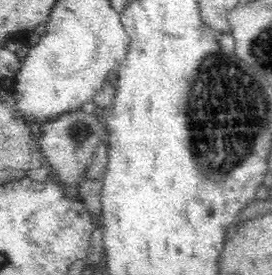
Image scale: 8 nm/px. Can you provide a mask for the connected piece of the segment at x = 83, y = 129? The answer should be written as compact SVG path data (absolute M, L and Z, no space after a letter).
M82 110L64 113L57 120L53 119L40 125L39 144L43 163L52 169L51 178L57 180L65 193L73 196L81 183L87 179L86 171L92 164L94 151L101 141L101 134L105 134L105 125L94 114Z

